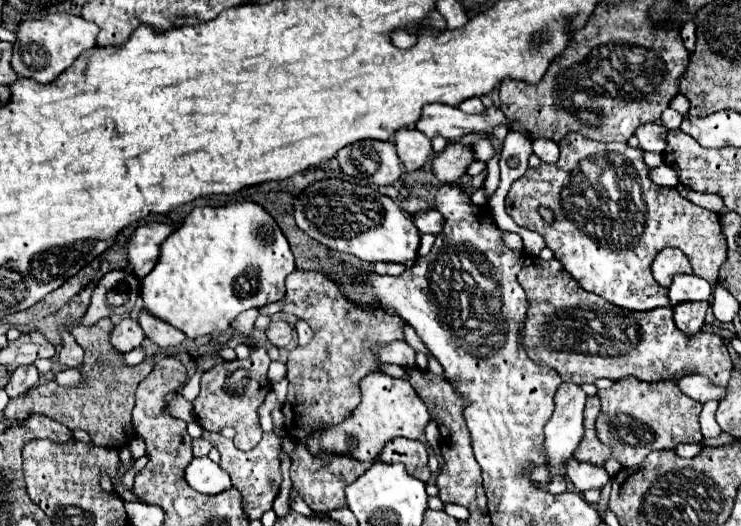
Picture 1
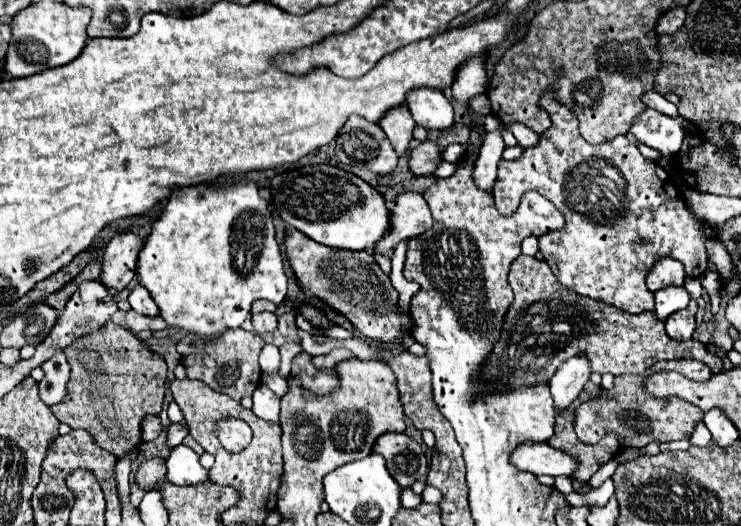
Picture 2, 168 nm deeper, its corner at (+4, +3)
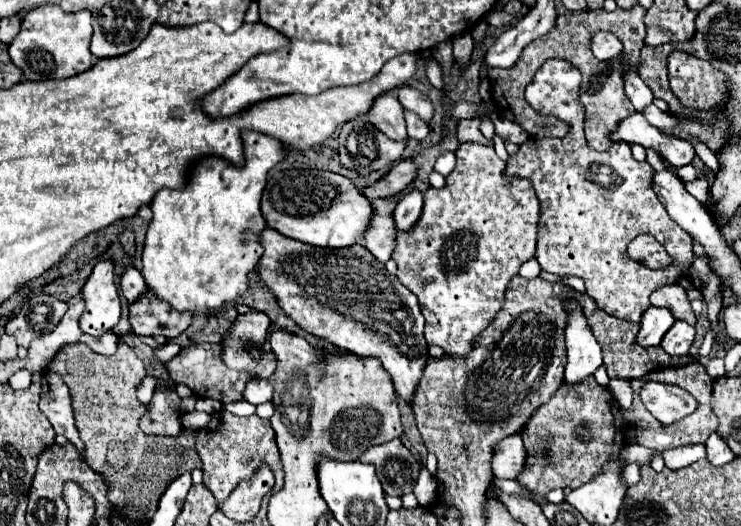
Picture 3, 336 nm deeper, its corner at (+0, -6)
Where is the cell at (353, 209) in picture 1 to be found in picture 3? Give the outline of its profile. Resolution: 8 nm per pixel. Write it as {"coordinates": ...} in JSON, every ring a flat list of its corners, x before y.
{"coordinates":[[324,170,274,172,262,194,262,214,276,232,322,248,362,244,372,210,370,202,344,176]]}

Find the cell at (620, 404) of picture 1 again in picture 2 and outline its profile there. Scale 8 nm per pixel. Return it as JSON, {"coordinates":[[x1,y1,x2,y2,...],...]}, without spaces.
{"coordinates":[[696,359,658,361,644,375,618,375,614,379,614,387,610,391,602,389,598,397,594,397,592,401,586,401,576,411,574,429,576,429,578,439,584,443,598,443,604,435,616,433,620,437,622,447,644,447,650,441,664,443,664,441,688,439,694,431,694,425,704,417,704,413,700,409,696,409,696,405,692,405,684,399,678,399,678,397,668,397,668,399,652,397,644,389,644,381,652,373,658,373,658,371,676,371,676,373,696,381,706,381,712,377,710,369]]}

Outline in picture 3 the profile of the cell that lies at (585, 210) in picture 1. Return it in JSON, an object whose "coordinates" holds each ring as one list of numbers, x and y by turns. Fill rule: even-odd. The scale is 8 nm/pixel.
{"coordinates":[[548,60,542,64,532,82,526,86,526,102,544,116,556,116,568,122,570,130,564,138,528,138,518,146,518,152,508,158,506,174,528,178,540,200,536,260,542,270,558,276,582,278,586,282,586,292,600,306,600,310,620,320,640,322,640,314,650,308,650,294,664,284,674,284,692,264,692,236,668,218,668,212,652,190,652,166,648,162,634,160,626,142,616,142,606,152,596,152,588,146,584,138,584,104,578,102,580,82,580,72,564,60],[638,234,654,236,674,258,674,264,664,270,648,270,630,260,626,250,630,240]]}

